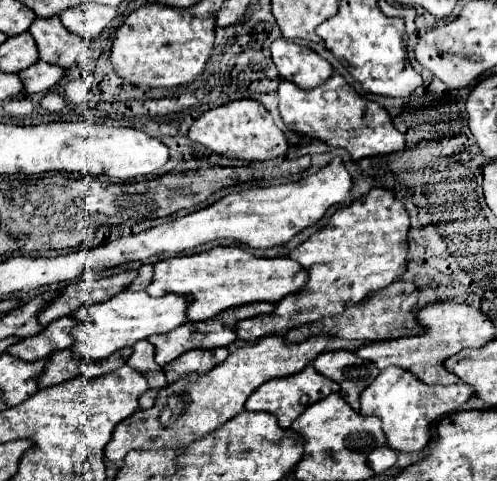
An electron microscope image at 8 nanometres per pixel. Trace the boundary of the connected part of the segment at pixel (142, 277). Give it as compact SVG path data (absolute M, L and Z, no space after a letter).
M141 265L137 279L129 285L129 289L133 289L133 291L145 291L151 281L153 281L153 265Z

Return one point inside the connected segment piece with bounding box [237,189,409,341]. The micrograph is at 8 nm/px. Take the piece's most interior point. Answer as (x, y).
(364, 248)

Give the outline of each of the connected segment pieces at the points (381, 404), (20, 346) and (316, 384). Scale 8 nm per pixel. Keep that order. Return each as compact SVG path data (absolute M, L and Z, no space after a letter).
M387 367L381 375L361 393L361 413L377 415L383 423L387 443L395 451L421 451L431 439L431 427L447 413L455 413L473 395L473 387L467 383L457 385L425 385L411 371L401 367Z
M61 317L53 323L49 323L39 335L27 337L7 349L7 353L23 359L23 361L37 361L37 359L47 359L55 351L63 351L73 345L71 329L77 325L77 319L71 317Z
M307 365L301 373L297 375L289 375L289 377L275 378L267 383L263 383L245 403L245 409L249 411L267 411L271 415L275 415L279 419L279 425L283 429L289 429L291 423L295 421L295 417L299 417L307 407L311 407L313 403L321 401L323 397L331 395L331 393L339 393L339 383L323 377L321 373L315 371L313 365Z

